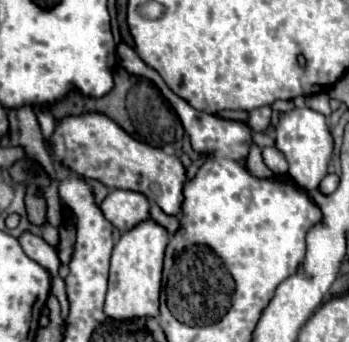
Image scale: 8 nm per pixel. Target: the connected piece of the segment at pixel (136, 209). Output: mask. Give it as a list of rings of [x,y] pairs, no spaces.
[[[112,190],[102,200],[100,210],[106,216],[106,220],[112,222],[112,226],[116,226],[120,232],[134,228],[150,216],[148,198],[132,190]]]

